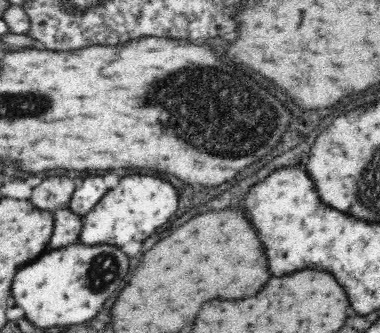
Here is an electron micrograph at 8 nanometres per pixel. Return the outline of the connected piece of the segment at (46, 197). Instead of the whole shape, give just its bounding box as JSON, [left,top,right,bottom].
[31,177,75,209]

